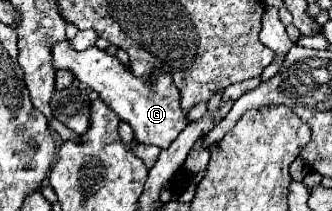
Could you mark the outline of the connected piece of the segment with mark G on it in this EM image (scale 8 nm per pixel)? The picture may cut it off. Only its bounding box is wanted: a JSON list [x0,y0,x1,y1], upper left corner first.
[52,40,186,148]

